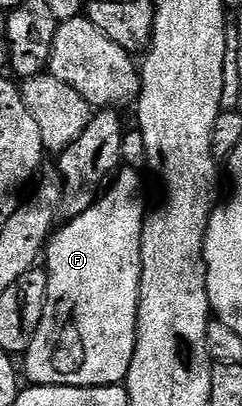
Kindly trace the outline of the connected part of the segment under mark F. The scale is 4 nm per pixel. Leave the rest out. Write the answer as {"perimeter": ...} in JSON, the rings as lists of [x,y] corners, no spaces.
{"perimeter":[[[119,168],[108,188],[94,204],[73,214],[67,225],[59,224],[46,242],[44,268],[48,295],[40,327],[24,354],[24,377],[25,380],[27,377],[27,382],[36,385],[71,385],[74,389],[94,389],[98,385],[122,385],[125,382],[136,343],[138,290],[142,287],[140,251],[148,216],[142,176],[139,170]]]}

